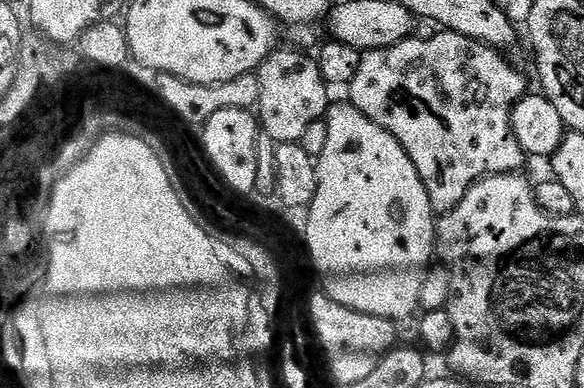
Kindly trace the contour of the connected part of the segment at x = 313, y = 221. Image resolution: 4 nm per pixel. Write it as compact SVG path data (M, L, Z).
M350 103L344 105L333 104L326 114L328 126L326 127L326 147L316 163L316 174L318 175L318 191L314 195L311 205L306 210L308 222L302 230L302 241L306 246L306 252L315 256L316 266L326 270L329 289L333 289L336 300L334 303L342 303L342 307L350 307L359 313L369 313L375 317L387 317L393 323L400 323L403 317L408 317L412 312L417 312L420 304L420 281L426 270L433 264L434 250L436 247L436 222L437 214L432 211L430 195L426 195L426 187L418 175L418 167L410 163L410 155L402 151L402 143L390 135L378 123L366 119L362 111L358 111Z

